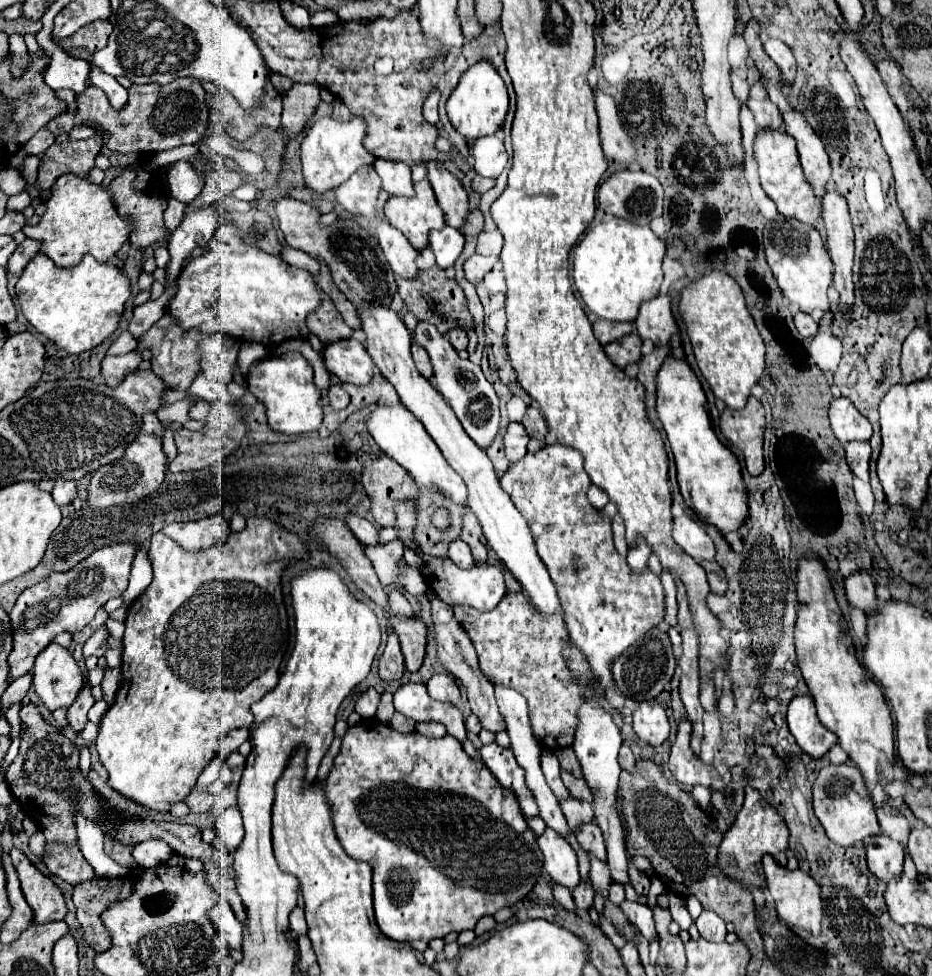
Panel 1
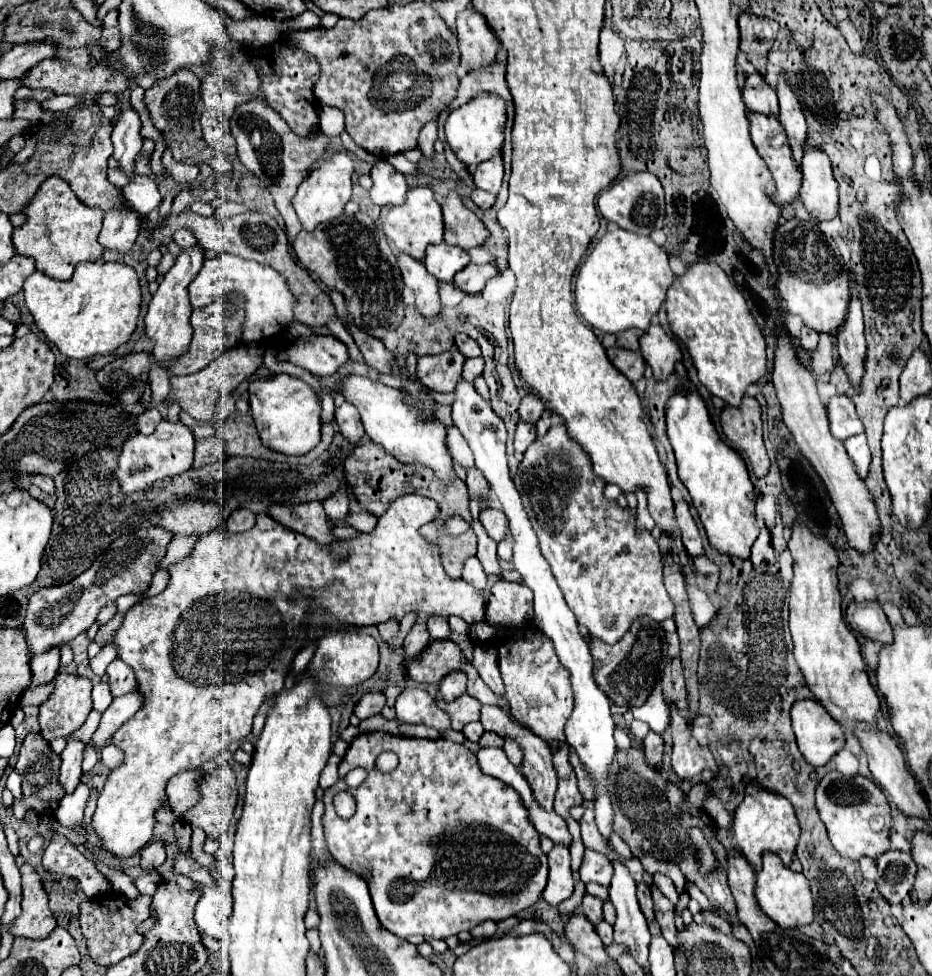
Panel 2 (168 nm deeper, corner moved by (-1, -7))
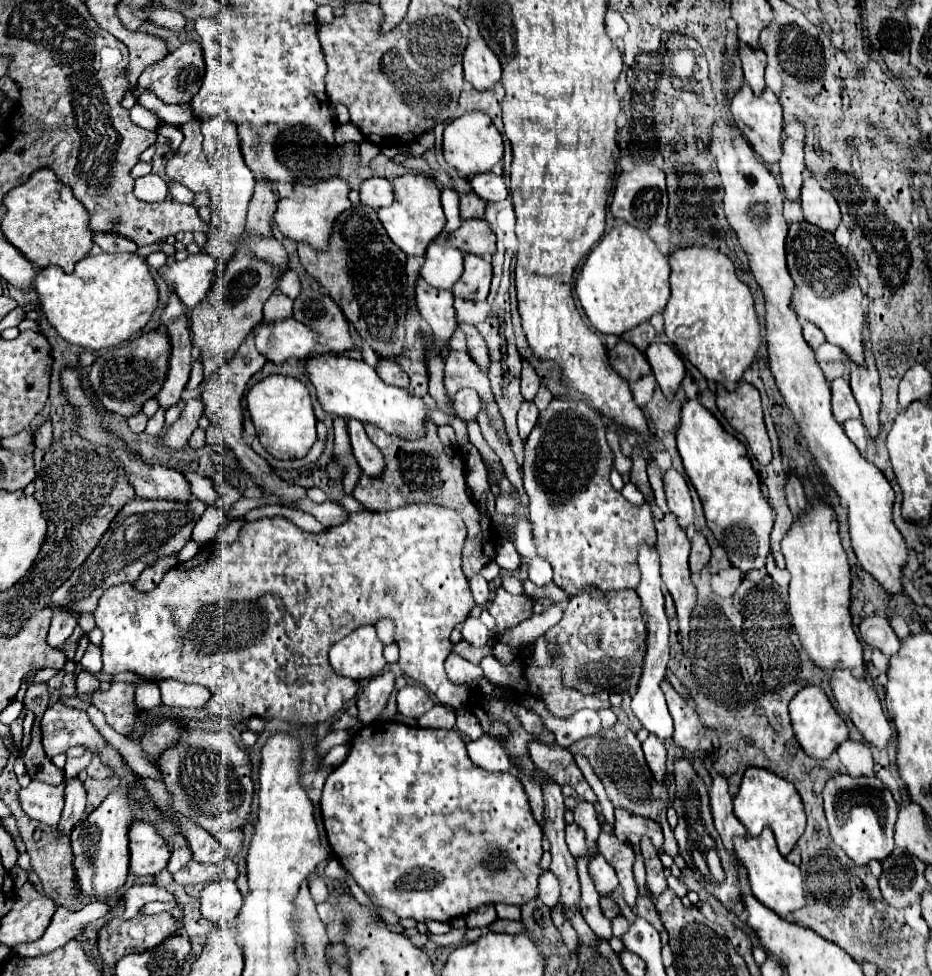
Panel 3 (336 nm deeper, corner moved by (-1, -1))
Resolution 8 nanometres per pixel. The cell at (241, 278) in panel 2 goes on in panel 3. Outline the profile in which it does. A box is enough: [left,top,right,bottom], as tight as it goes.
[162,252,218,308]

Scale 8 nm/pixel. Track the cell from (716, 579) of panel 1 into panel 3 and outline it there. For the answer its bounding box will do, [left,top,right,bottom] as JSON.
[690,532,712,572]

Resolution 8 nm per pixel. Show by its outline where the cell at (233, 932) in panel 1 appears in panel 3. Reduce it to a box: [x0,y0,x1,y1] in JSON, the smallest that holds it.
[200,878,242,926]

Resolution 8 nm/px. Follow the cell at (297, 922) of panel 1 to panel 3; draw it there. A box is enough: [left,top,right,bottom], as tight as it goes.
[309,878,328,904]

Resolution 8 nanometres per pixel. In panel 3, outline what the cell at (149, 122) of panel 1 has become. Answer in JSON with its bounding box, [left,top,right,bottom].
[136,40,204,104]

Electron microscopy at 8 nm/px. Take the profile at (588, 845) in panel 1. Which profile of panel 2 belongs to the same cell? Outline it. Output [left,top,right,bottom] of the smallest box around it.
[580,848,612,886]

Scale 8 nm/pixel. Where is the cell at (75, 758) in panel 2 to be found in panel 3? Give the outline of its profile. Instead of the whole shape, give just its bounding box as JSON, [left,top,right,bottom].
[58,780,86,834]

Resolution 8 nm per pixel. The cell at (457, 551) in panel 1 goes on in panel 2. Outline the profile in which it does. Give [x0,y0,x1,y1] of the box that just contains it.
[462,556,486,590]

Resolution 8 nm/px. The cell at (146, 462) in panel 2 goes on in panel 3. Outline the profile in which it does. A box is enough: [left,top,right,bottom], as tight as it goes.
[162,398,204,450]

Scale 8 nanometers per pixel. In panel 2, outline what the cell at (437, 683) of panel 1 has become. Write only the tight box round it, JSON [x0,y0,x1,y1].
[440,672,466,702]

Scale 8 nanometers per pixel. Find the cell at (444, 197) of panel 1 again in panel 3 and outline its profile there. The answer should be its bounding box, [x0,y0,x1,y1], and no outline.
[448,220,496,256]

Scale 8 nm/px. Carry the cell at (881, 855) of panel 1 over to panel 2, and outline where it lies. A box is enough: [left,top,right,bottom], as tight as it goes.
[876,850,916,904]

